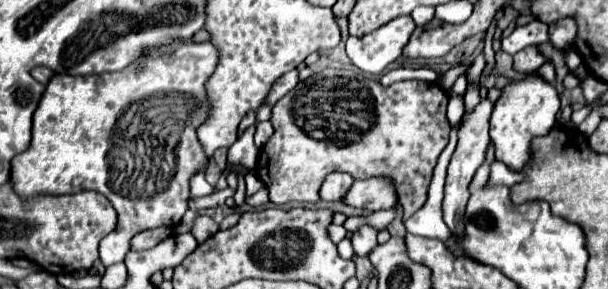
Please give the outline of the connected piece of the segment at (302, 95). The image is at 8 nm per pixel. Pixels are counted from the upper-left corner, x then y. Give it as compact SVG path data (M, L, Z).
M327 68L299 82L275 104L271 114L271 124L275 132L259 152L257 174L267 186L273 204L317 202L319 188L325 176L331 172L347 172L355 180L387 176L395 182L399 202L405 210L403 220L407 220L423 206L437 158L449 142L447 100L447 92L435 82L403 80L385 88L379 82L357 78L357 72Z

